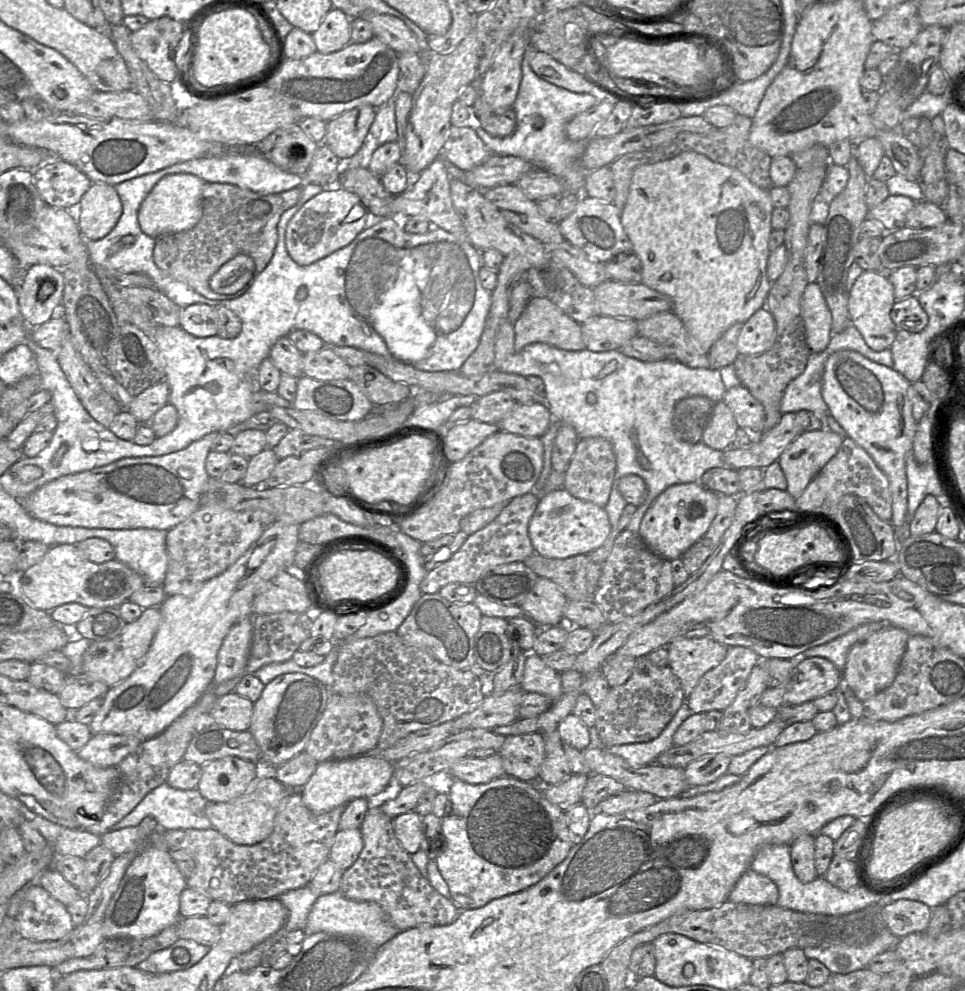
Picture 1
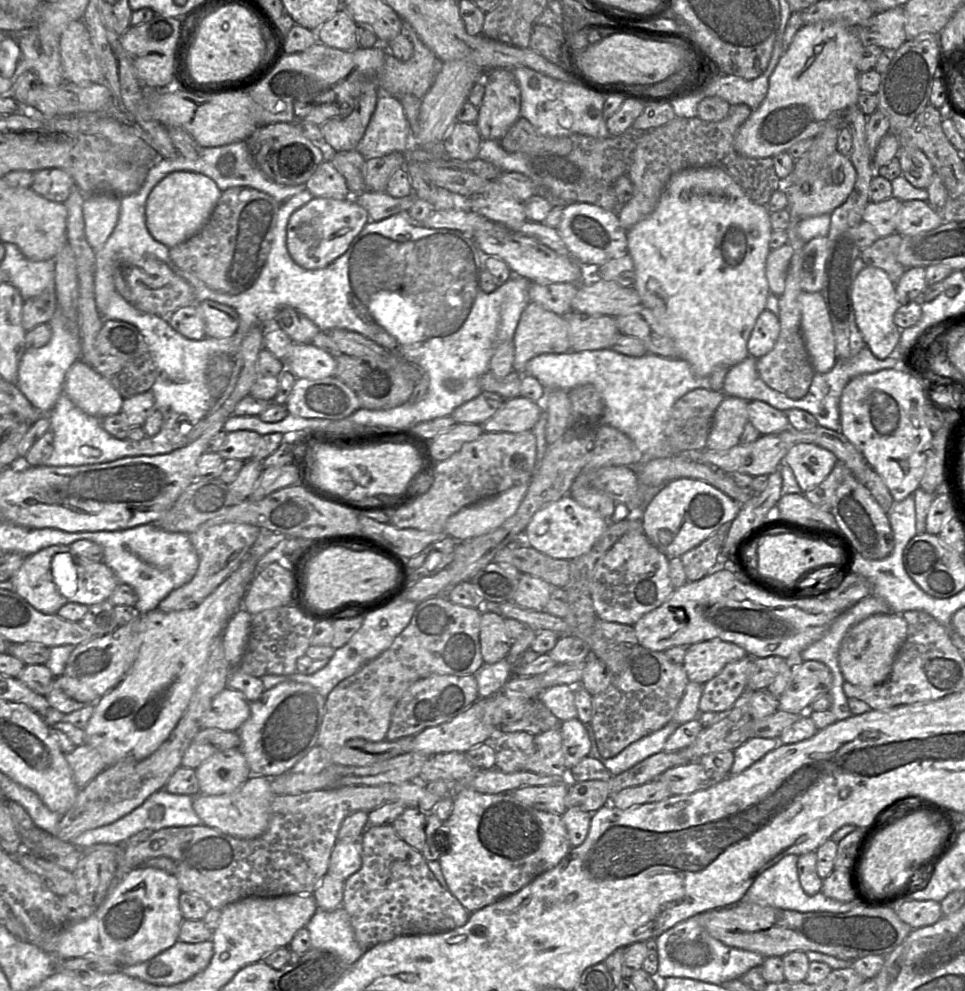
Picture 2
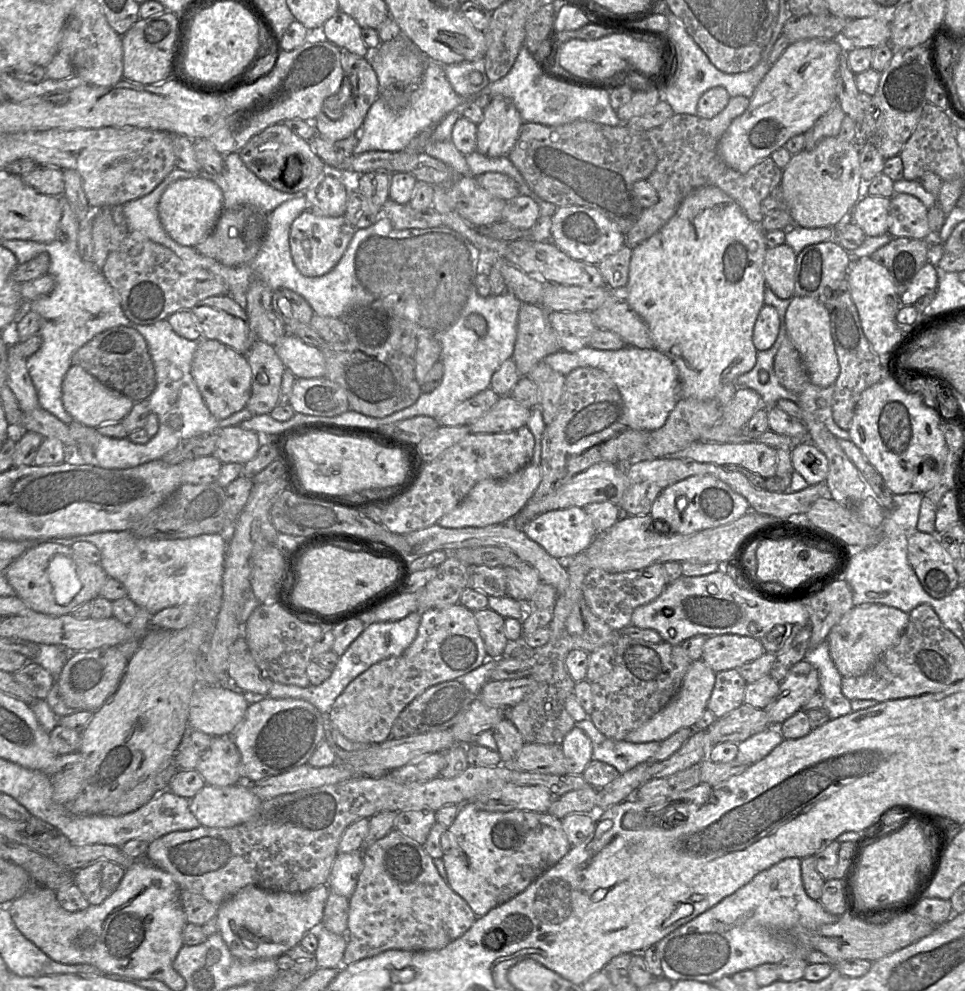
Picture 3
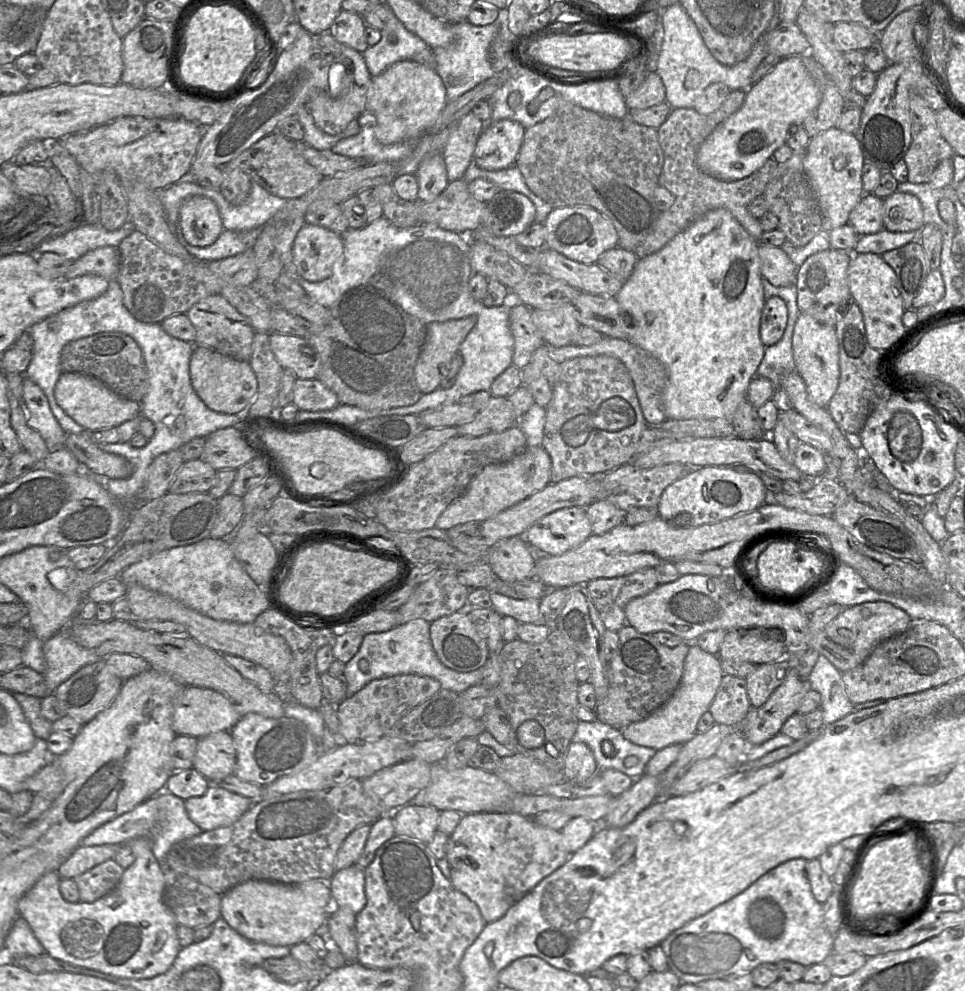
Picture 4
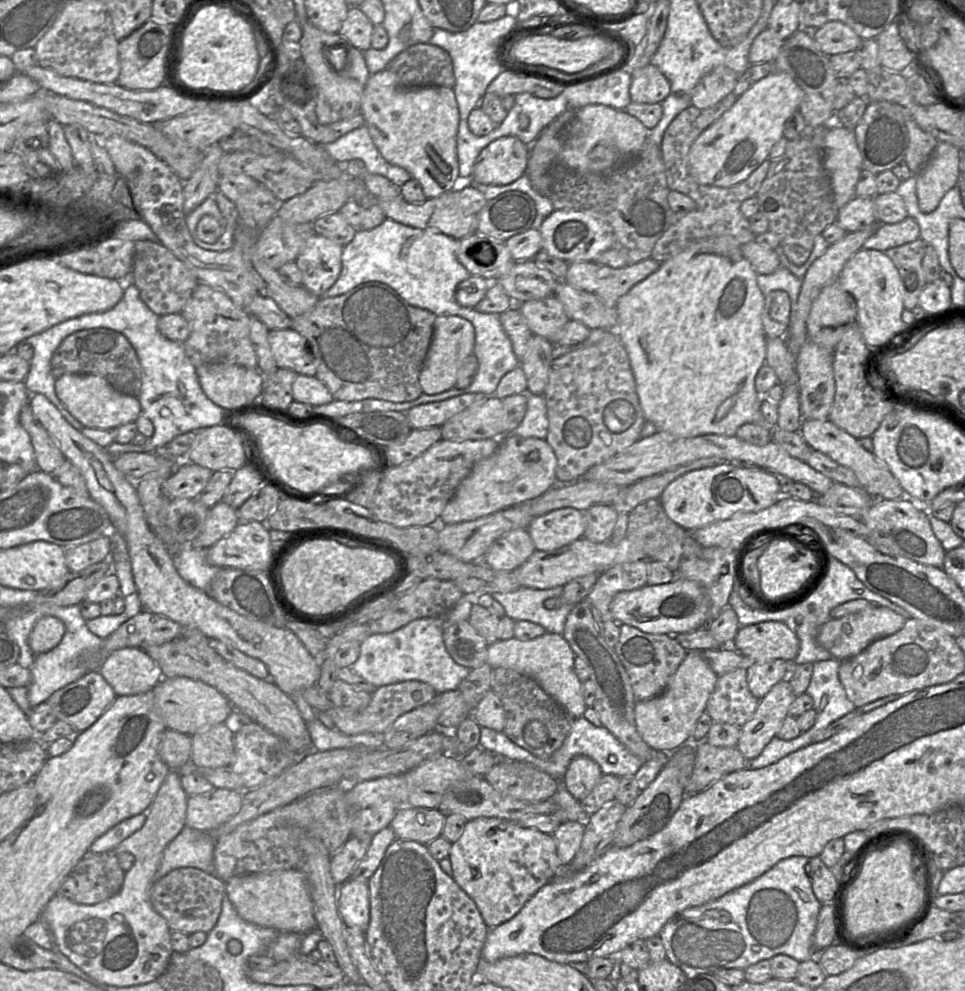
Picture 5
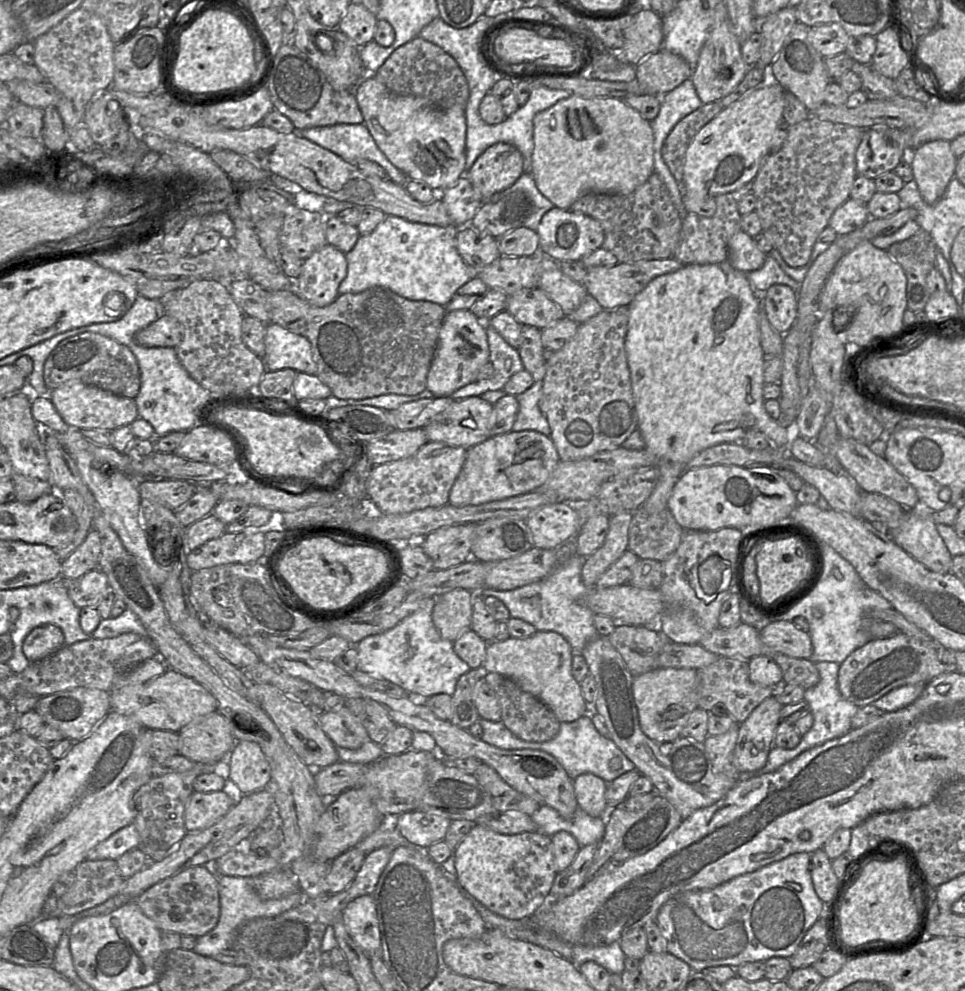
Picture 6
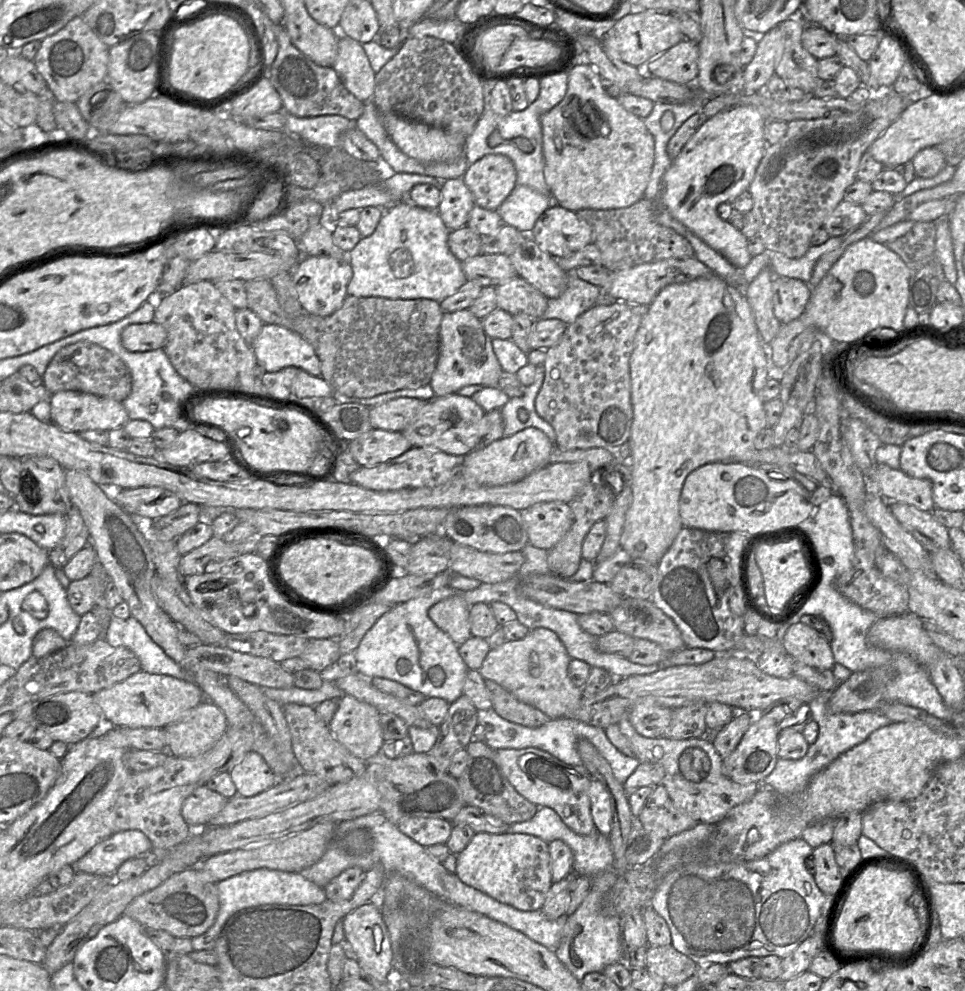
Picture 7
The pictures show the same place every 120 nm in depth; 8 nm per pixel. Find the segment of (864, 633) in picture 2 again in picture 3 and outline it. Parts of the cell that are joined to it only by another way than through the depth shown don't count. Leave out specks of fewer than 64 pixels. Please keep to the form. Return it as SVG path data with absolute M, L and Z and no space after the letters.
M882 604L854 606L830 630L827 641L830 656L842 677L865 674L892 647L906 630L909 613Z

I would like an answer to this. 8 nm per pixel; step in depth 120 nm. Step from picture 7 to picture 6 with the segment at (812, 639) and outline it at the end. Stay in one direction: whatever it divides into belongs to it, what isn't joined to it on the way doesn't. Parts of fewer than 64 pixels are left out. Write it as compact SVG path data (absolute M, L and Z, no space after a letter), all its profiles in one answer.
M773 621L759 630L762 642L772 650L791 658L809 660L812 643L808 633L790 621Z

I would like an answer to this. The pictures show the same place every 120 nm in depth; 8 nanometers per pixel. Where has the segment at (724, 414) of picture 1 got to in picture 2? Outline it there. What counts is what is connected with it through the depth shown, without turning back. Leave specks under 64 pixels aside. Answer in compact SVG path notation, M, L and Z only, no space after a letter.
M726 396L714 414L706 448L724 451L738 445L747 422L748 401Z

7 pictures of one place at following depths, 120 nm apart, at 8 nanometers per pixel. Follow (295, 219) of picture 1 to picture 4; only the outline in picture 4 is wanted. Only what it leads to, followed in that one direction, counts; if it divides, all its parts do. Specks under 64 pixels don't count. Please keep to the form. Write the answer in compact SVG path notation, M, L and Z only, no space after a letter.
M305 223L294 240L293 263L299 275L307 281L323 281L331 276L343 248L343 236L324 227Z

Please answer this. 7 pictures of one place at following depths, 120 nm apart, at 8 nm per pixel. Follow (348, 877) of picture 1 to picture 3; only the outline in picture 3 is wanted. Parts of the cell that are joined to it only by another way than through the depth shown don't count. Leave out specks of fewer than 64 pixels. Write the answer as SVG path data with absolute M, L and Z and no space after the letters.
M393 829L362 852L364 867L349 898L343 966L387 950L432 951L467 932L478 918L446 883L423 845Z

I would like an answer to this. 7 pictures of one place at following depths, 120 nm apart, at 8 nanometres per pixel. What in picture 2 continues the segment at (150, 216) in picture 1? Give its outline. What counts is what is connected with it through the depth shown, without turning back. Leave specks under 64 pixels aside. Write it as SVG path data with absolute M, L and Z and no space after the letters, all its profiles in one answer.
M177 171L164 177L150 192L145 207L146 225L154 239L169 248L184 242L206 224L221 190L209 177L190 171Z

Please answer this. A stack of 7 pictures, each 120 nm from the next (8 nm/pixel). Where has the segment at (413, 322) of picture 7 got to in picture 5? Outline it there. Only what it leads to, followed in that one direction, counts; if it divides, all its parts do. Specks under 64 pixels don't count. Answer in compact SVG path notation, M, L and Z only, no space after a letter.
M369 281L337 297L320 297L319 301L312 309L291 320L290 328L305 337L308 341L311 354L318 360L318 368L315 377L328 388L334 400L355 402L365 399L379 399L401 403L416 400L423 393L419 384L419 375L433 338L436 318L437 316L434 313L410 305L388 285L381 282Z

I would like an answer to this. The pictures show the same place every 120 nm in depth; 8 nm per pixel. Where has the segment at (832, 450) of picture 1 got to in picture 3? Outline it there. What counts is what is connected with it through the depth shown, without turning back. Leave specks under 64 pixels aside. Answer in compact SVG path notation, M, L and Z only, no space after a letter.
M800 443L792 449L791 461L795 471L809 485L825 482L828 475L826 456L812 443Z

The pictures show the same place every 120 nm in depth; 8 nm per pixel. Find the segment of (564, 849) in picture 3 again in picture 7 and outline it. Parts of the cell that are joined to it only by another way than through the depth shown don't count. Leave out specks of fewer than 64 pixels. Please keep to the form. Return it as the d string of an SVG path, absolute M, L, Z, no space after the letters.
M475 833L468 845L457 854L456 875L466 885L473 887L495 900L522 911L540 910L553 884L549 843L530 834Z

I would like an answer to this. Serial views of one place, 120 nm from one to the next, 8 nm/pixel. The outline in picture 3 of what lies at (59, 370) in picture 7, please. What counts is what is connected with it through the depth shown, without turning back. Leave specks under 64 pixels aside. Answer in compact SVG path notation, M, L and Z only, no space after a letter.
M127 326L108 328L79 348L72 356L77 364L104 385L127 396L134 403L147 400L155 389L155 370L143 336Z

